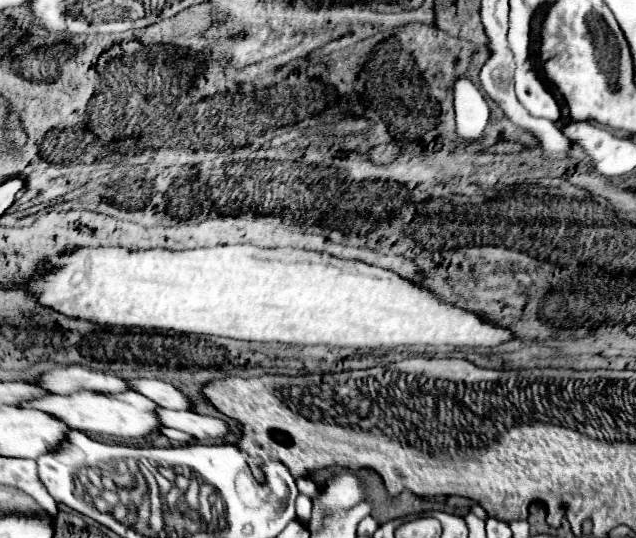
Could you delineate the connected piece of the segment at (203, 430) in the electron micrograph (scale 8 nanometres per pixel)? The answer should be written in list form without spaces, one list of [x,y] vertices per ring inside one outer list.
[[[161,409],[159,415],[161,415],[163,425],[187,431],[195,435],[195,439],[199,441],[225,437],[229,433],[229,423],[219,417],[207,417],[193,411],[171,411],[171,409]]]

